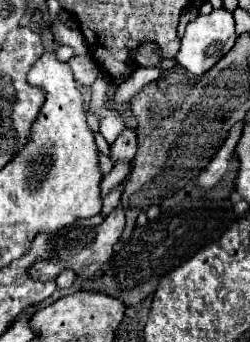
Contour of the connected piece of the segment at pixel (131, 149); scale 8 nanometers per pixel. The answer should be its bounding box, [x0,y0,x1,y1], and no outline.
[111,127,137,161]

